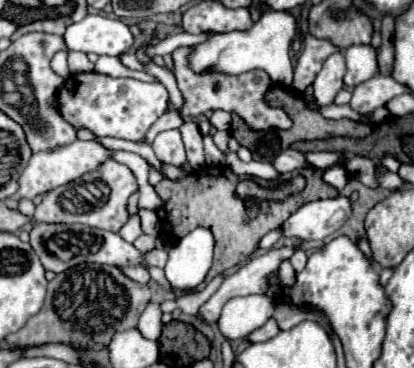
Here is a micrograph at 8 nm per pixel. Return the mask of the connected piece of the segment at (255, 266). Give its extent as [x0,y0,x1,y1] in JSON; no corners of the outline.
[197,247,293,323]

